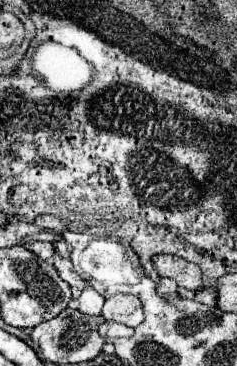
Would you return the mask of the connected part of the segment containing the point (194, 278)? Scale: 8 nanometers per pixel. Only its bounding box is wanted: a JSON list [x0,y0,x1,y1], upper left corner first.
[155,255,205,291]

